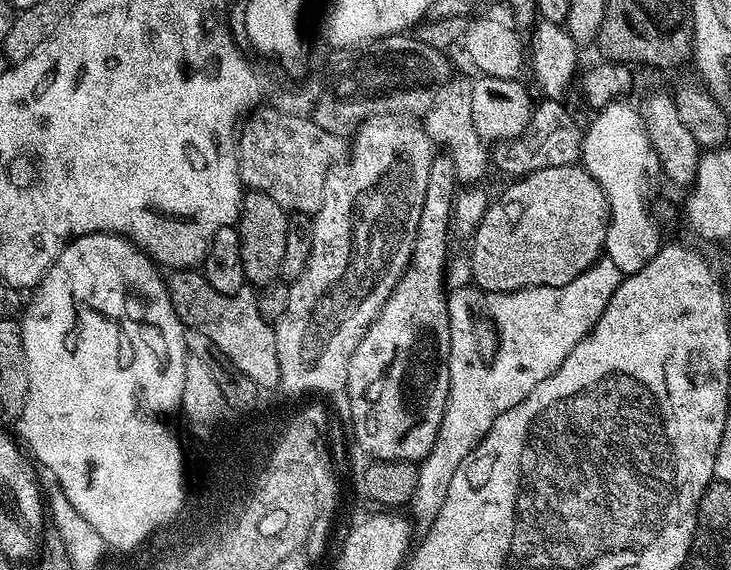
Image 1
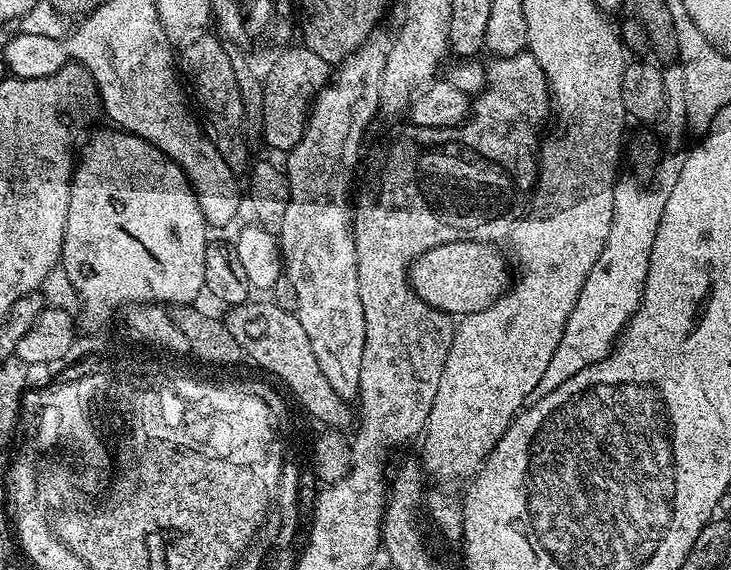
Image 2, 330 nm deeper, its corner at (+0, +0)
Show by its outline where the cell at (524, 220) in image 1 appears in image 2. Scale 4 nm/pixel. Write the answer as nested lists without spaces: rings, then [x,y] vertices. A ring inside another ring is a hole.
[[[456,241],[445,245],[436,246],[426,250],[419,258],[412,263],[408,269],[408,283],[412,285],[412,290],[430,306],[448,313],[453,318],[469,316],[472,312],[486,310],[499,296],[506,291],[510,284],[510,272],[504,265],[504,256],[496,252],[495,243],[484,243],[482,241]]]

